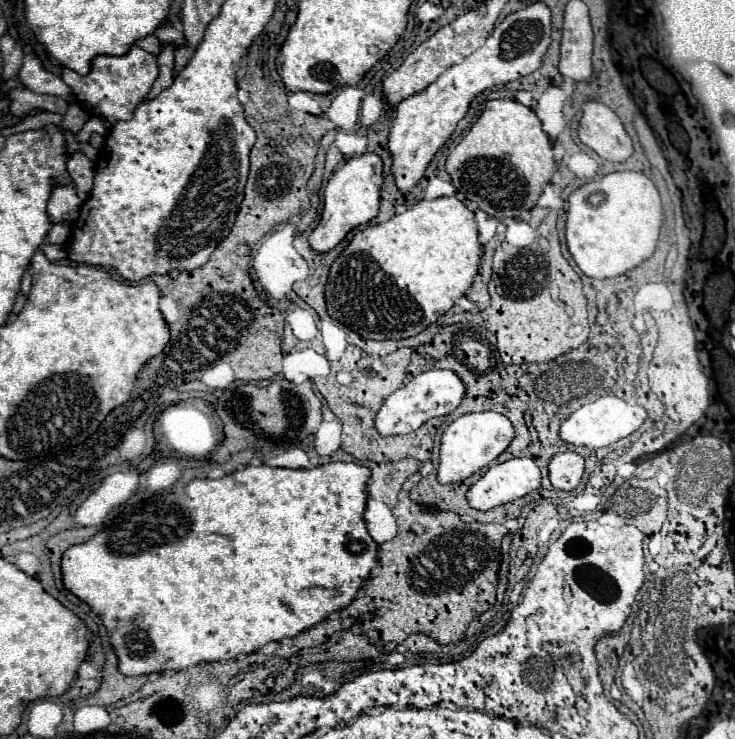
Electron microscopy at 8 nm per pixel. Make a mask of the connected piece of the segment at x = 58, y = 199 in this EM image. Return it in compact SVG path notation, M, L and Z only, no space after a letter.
M54 184L48 200L48 216L52 222L72 224L78 218L80 198L76 194L74 184Z

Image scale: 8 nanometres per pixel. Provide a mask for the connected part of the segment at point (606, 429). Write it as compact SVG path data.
M602 396L590 404L580 406L574 414L570 414L562 424L560 424L560 440L564 440L566 444L574 444L574 446L586 446L586 448L604 448L610 446L622 438L626 438L628 434L632 434L634 430L638 430L646 420L646 410L624 402L616 396Z

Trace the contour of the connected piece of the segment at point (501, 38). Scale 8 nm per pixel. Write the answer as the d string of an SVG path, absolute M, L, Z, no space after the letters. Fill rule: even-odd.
M530 4L498 24L484 46L464 58L458 66L448 68L436 82L424 92L406 98L398 108L388 136L388 152L392 156L392 176L398 190L406 196L424 176L426 166L438 152L438 148L450 138L456 124L464 118L470 102L486 88L518 80L536 68L550 46L550 10L546 4Z

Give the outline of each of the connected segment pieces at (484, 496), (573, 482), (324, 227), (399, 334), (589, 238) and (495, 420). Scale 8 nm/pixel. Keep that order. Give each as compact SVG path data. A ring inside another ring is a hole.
M510 458L490 466L478 482L474 482L466 500L474 510L492 510L540 488L540 470L530 458Z
M562 452L556 454L550 464L550 482L558 490L574 490L584 474L584 458L576 452Z
M376 154L354 156L344 162L328 180L324 190L324 208L318 226L308 238L310 248L316 254L326 254L334 250L350 230L368 224L378 214L380 202L380 186L382 186L382 160Z
M454 196L452 198L436 198L436 200L420 200L418 204L410 206L406 212L396 214L394 218L390 218L384 224L374 224L368 228L362 228L354 234L352 242L346 246L346 250L334 260L332 268L330 268L330 276L328 276L328 284L326 284L326 304L328 304L328 314L330 318L338 320L340 324L344 324L346 328L358 332L364 338L370 340L402 340L402 338L410 338L416 336L418 332L422 332L426 326L434 324L444 312L448 312L454 302L458 298L464 296L464 292L472 286L474 276L478 274L478 264L480 264L480 254L482 254L482 246L478 242L478 226L474 222L474 214Z
M612 172L570 194L566 216L568 252L586 276L608 280L636 268L652 256L660 224L662 204L652 180L640 172Z
M480 412L480 414L464 414L454 420L442 434L440 440L440 466L438 466L438 482L450 484L460 482L472 476L474 472L492 464L512 442L514 428L506 416L498 412Z

